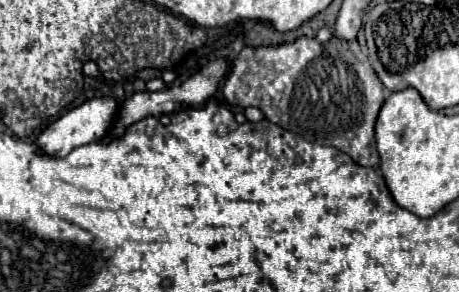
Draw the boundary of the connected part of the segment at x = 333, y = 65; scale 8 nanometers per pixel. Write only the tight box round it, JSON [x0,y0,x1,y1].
[224,37,384,167]

